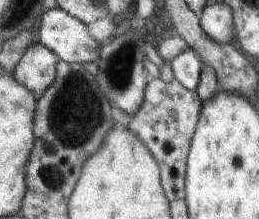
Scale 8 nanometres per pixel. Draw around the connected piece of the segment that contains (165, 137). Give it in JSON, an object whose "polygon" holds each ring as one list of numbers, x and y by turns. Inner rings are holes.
{"polygon":[[152,77,146,87,145,101,128,121,128,129,142,139,160,167,161,184,168,201,185,199,185,171,188,169,189,149,201,118,203,104,197,91,182,87,178,80,166,82]]}

